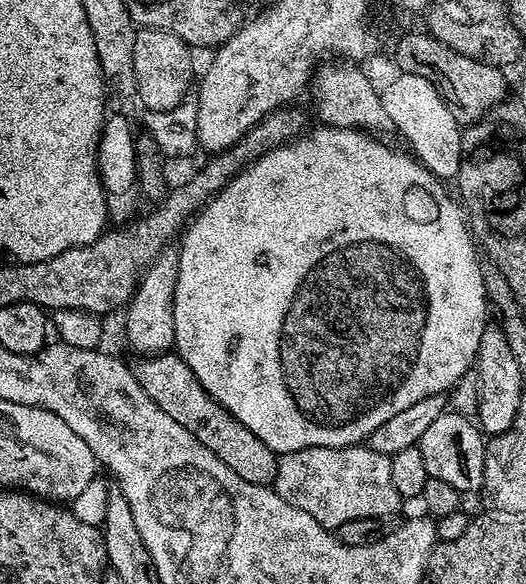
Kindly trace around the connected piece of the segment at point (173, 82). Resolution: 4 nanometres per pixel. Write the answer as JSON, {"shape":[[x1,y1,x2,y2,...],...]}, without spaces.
{"shape":[[137,28,134,39,134,79,136,80,136,97,143,108,145,105,145,110,161,113,167,109,173,109,175,105,180,104,189,96,188,88,191,85,193,88,194,85,194,77,192,81,192,53,193,50,189,45,170,31]]}

